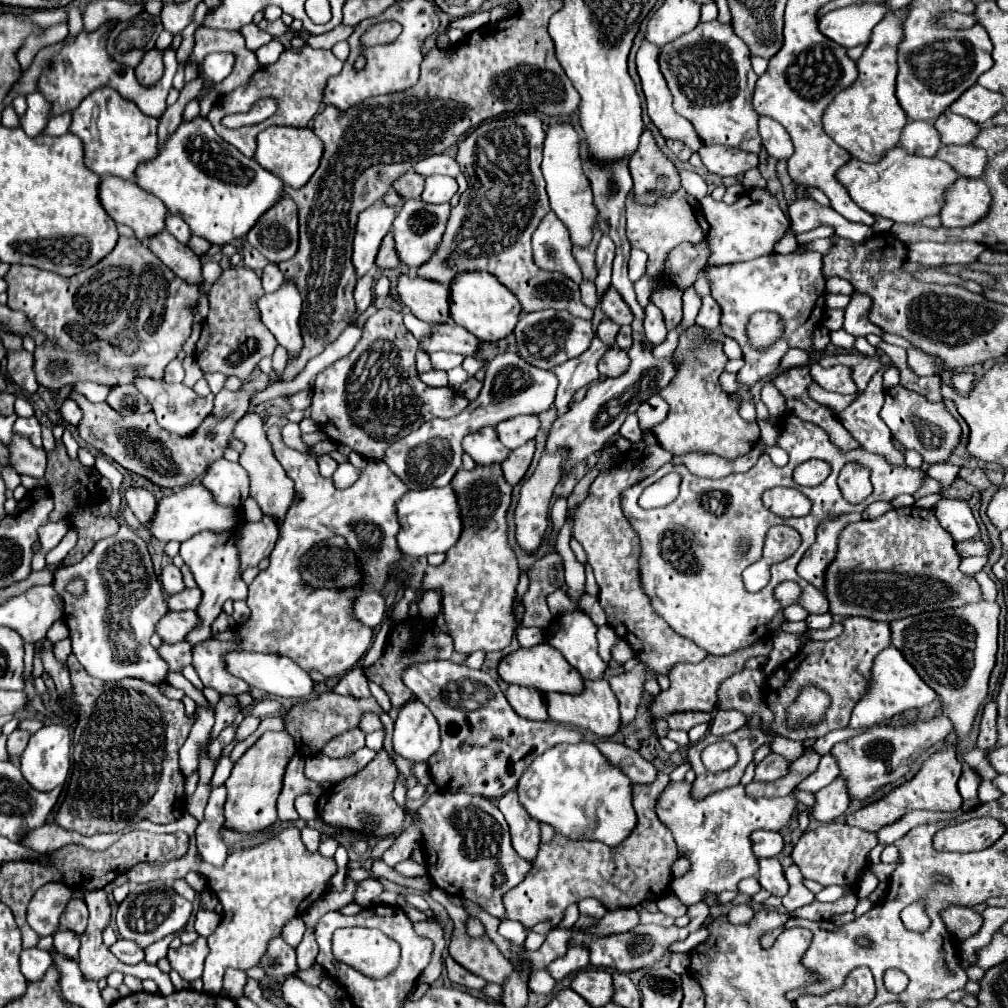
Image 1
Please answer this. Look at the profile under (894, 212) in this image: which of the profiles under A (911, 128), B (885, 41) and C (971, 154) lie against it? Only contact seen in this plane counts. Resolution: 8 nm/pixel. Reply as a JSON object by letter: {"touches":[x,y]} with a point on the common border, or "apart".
{"A":{"touches":[914,154]},"B":{"touches":[877,160]},"C":{"touches":[947,163]}}

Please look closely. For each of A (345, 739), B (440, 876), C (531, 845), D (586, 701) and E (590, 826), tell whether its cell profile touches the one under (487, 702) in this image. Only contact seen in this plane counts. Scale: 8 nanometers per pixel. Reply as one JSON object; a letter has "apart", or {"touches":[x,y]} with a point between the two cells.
{"A":"apart","B":{"touches":[468,794]},"C":{"touches":[505,793]},"D":{"touches":[566,725]},"E":{"touches":[543,752]}}

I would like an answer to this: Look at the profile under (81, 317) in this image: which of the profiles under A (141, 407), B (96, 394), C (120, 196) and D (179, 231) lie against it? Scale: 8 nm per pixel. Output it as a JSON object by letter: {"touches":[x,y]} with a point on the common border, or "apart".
{"A":{"touches":[121,384]},"B":{"touches":[91,381]},"C":{"touches":[140,240]},"D":"apart"}

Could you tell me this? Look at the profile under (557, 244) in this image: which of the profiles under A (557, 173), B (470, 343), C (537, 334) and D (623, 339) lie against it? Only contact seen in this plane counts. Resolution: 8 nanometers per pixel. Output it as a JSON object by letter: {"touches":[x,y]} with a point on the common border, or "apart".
{"A":{"touches":[564,224]},"B":"apart","C":"apart","D":"apart"}

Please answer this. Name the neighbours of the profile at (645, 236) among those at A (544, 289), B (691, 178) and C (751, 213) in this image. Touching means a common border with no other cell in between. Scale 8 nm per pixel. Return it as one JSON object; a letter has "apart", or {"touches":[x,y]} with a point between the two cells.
{"A":"apart","B":{"touches":[684,190]},"C":{"touches":[709,228]}}

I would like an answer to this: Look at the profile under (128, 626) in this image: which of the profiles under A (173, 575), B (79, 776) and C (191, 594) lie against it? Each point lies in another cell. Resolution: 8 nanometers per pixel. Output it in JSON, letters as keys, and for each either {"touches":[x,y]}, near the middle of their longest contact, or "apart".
{"A":{"touches":[162,588]},"B":{"touches":[111,681]},"C":{"touches":[166,603]}}

